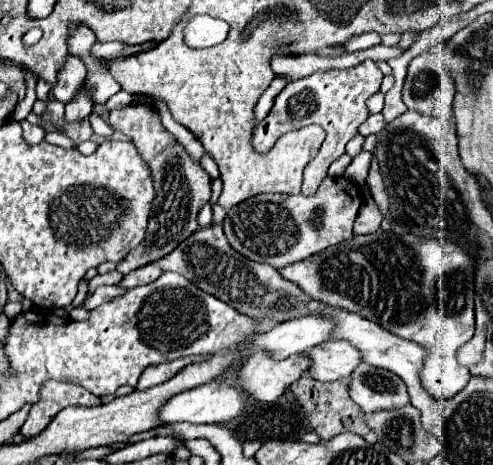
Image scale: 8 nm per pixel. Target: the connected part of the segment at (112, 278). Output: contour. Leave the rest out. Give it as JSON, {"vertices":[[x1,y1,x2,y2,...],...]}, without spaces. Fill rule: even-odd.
{"vertices":[[110,271,106,275,96,275,94,279,90,279,88,283,88,293,94,293,100,285,118,285,122,279,122,275,118,271]]}

